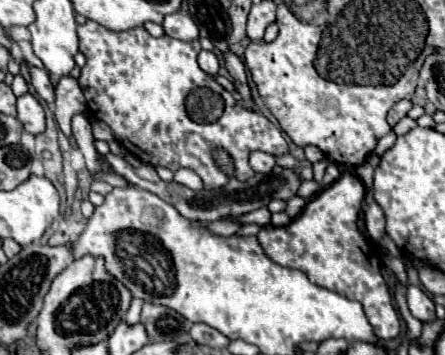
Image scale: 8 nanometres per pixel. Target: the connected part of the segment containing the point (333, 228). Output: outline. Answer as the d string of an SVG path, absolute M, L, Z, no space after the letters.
M344 173L330 187L322 189L316 195L318 199L312 199L312 203L318 205L308 205L302 211L302 219L292 219L290 225L284 227L266 225L258 231L256 239L274 263L300 269L312 283L360 301L376 335L380 339L394 339L400 333L398 313L394 311L390 289L380 273L380 263L378 269L372 269L372 247L356 225L364 193L364 183L356 175Z

